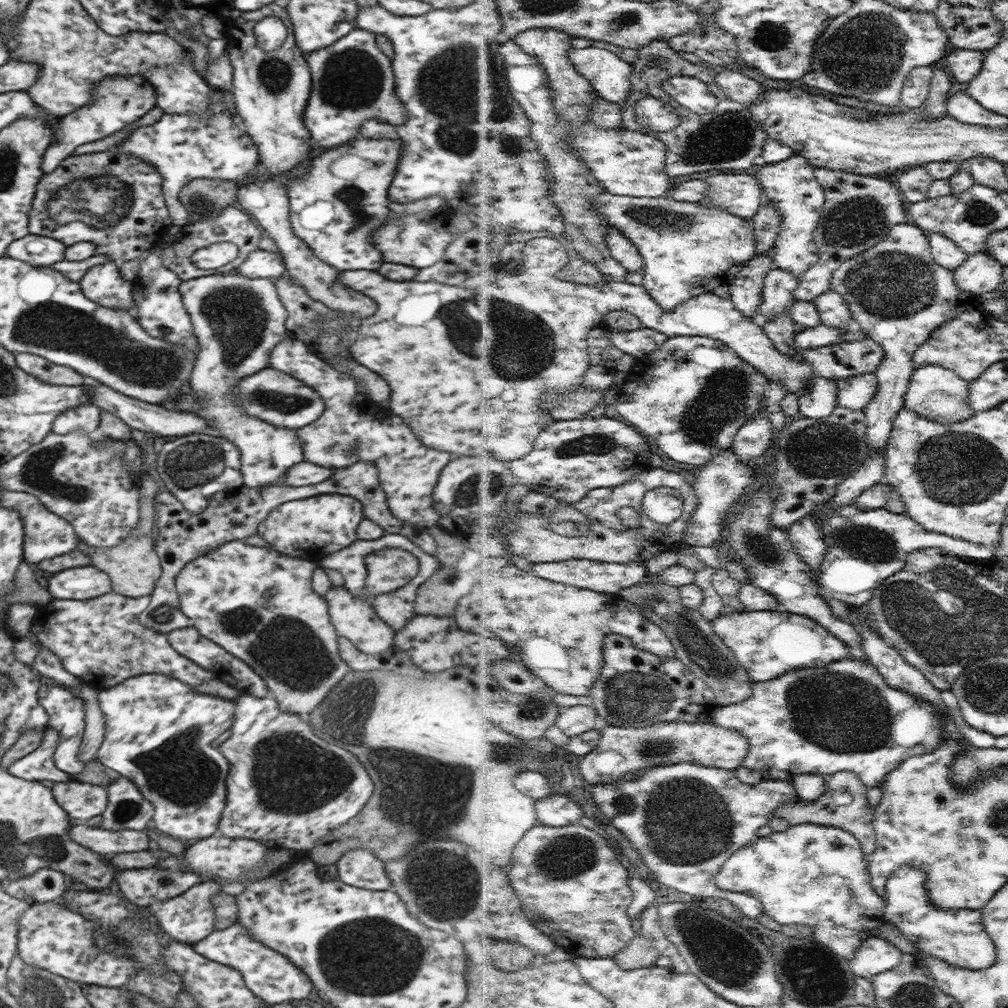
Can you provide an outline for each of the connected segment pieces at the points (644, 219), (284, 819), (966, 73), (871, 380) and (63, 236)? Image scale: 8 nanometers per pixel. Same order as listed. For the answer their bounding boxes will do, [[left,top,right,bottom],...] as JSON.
[[595,191,758,310],[216,693,374,852],[944,48,985,83],[835,372,879,410],[29,151,172,263]]

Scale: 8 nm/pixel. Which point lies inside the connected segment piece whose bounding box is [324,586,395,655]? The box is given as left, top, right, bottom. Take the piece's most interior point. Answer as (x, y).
(354, 618)

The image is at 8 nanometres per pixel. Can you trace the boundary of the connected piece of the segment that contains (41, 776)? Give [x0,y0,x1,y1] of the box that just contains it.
[6,728,72,782]

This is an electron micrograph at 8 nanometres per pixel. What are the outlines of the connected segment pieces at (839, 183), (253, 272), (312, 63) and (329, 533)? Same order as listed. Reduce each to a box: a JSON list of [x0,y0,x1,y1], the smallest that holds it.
[[796,167,910,302],[233,250,286,279],[302,29,410,147],[257,494,364,563]]

